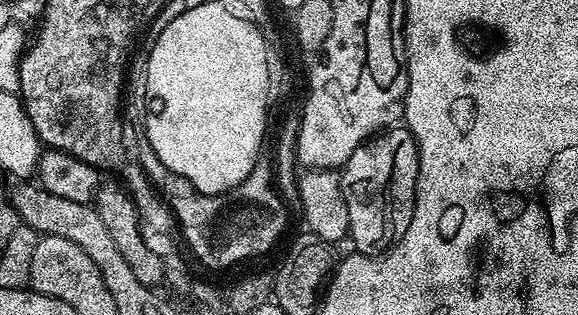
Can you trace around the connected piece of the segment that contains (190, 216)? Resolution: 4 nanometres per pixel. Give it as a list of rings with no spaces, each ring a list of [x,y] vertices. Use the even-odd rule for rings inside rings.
[[[147,143],[141,144],[138,160],[149,181],[155,185],[156,192],[164,198],[168,208],[171,209],[187,248],[188,245],[192,248],[193,255],[202,264],[209,265],[212,269],[228,269],[231,265],[238,264],[239,261],[248,261],[251,257],[266,252],[283,235],[288,213],[284,210],[279,195],[276,194],[275,183],[272,182],[274,161],[258,161],[260,169],[252,169],[247,179],[242,184],[233,187],[228,193],[200,193],[185,177],[170,171],[170,167],[166,167],[166,163],[158,159],[156,152]]]

